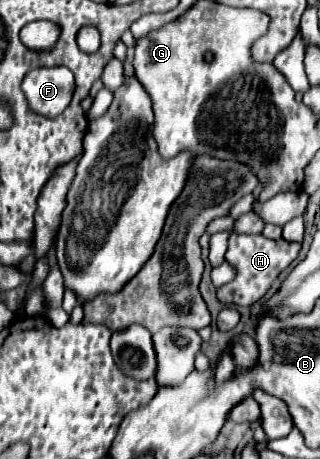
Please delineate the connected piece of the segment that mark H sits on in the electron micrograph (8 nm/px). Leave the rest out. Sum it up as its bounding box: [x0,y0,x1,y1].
[216,234,300,306]

